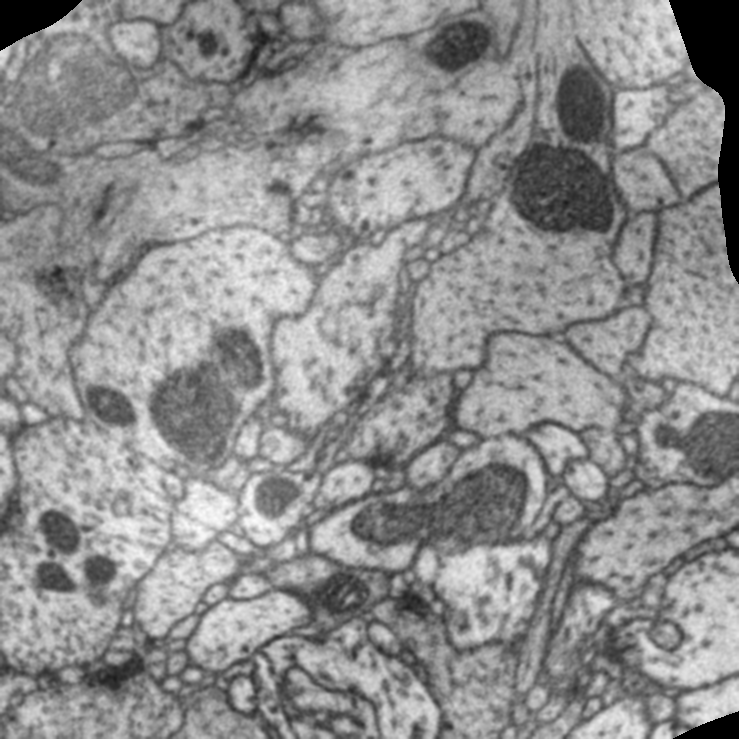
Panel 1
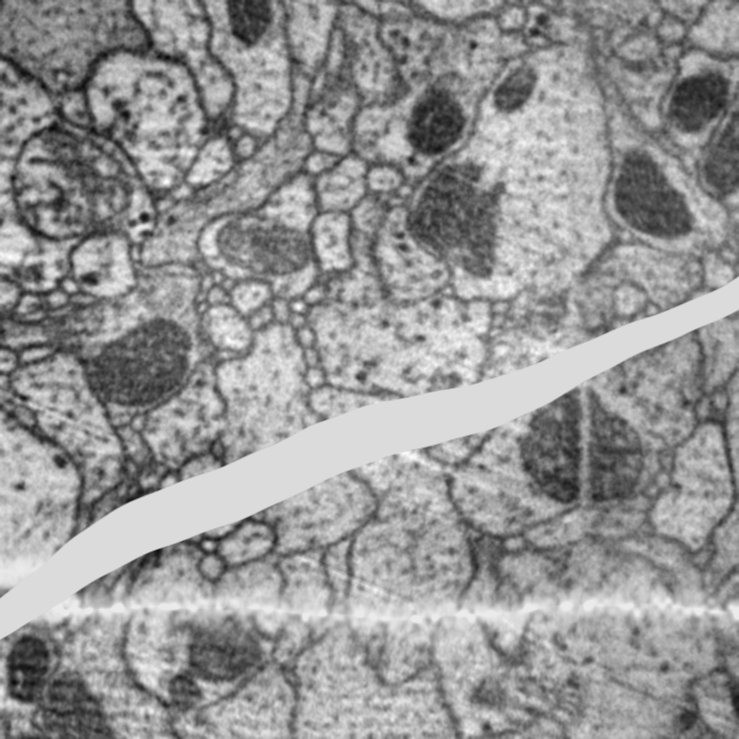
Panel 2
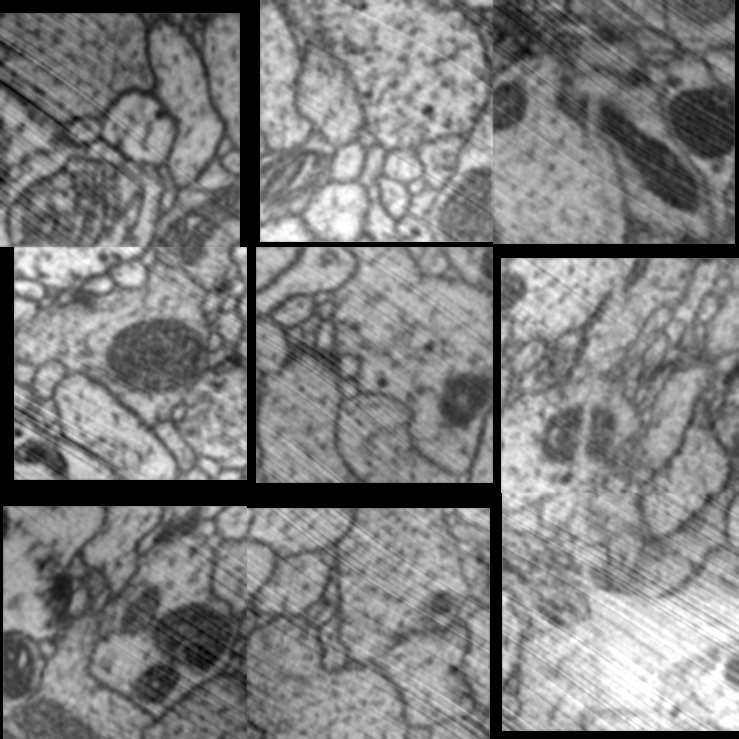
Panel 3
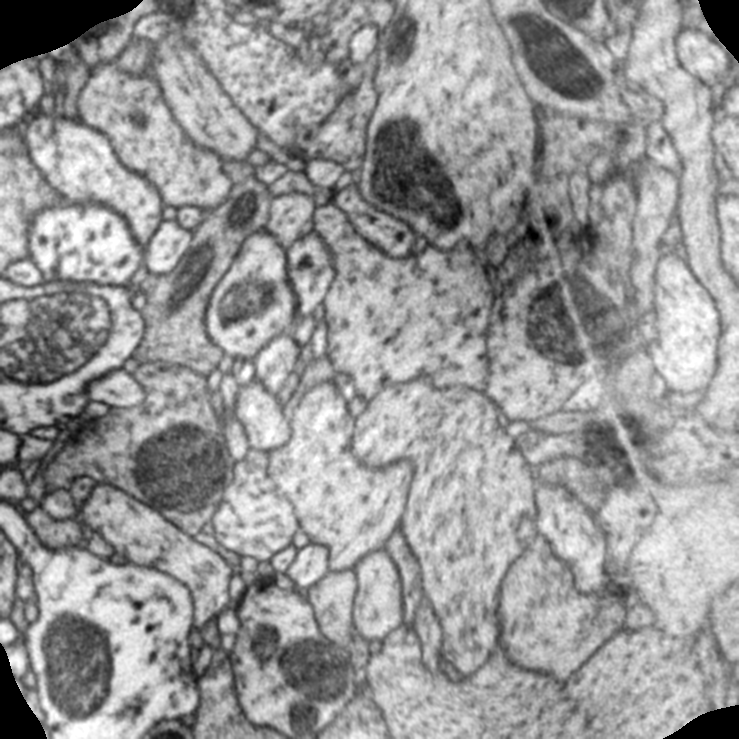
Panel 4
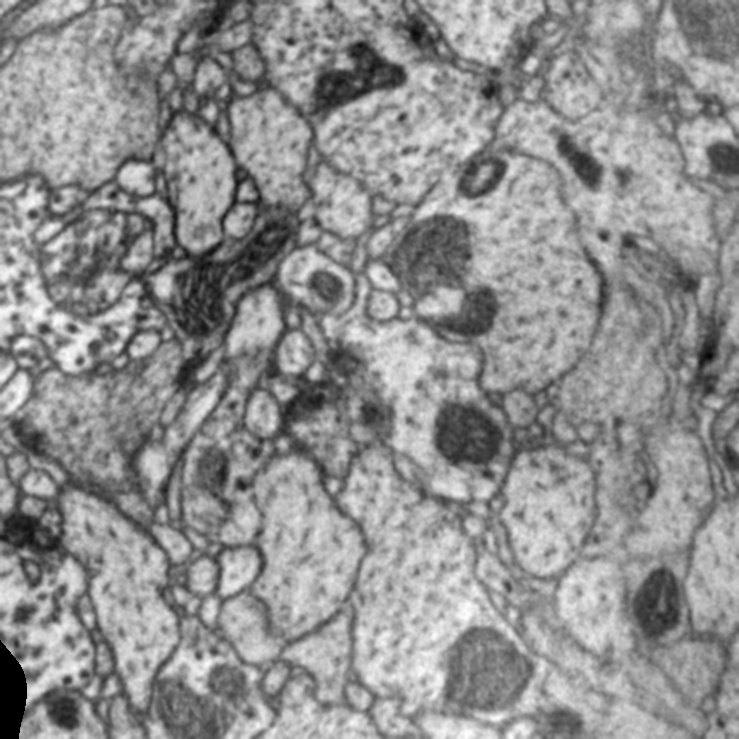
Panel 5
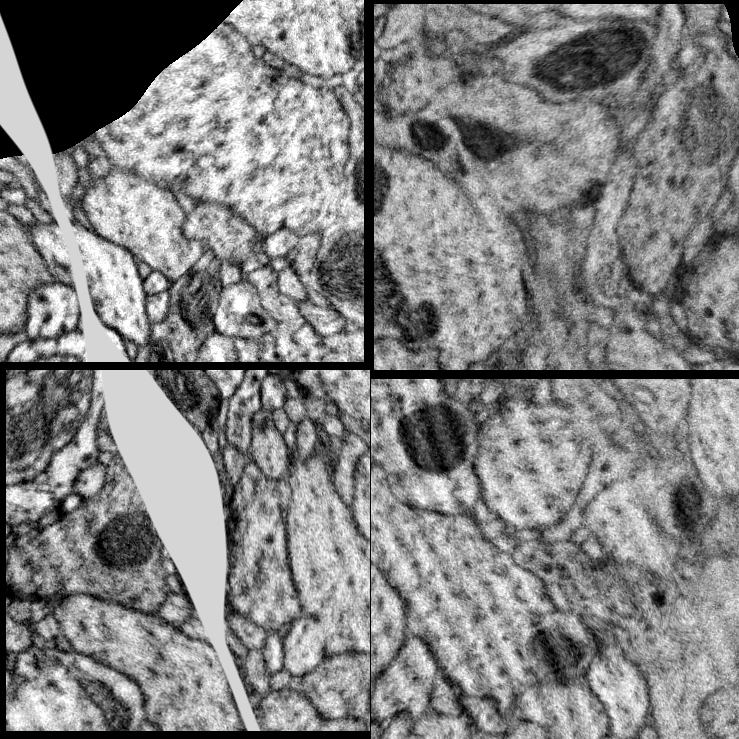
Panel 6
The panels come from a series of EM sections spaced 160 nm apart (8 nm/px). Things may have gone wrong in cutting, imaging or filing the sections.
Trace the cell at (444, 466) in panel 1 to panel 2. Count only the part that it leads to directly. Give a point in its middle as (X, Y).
(226, 331)

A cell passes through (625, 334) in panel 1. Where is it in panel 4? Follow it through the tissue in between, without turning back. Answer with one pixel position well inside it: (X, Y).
(378, 602)

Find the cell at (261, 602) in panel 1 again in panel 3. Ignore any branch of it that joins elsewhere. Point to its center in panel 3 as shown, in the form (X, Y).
(181, 83)

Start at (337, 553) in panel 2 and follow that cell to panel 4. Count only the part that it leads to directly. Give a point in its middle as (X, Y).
(411, 584)

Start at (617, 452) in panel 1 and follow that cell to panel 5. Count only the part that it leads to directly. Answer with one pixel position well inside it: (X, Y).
(243, 620)

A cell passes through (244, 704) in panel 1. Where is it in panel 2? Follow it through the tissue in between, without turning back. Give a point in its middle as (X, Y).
(149, 104)

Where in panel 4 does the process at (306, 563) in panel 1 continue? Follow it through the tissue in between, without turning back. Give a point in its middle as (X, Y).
(174, 313)

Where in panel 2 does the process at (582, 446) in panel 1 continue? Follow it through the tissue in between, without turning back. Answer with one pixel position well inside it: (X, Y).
(250, 541)

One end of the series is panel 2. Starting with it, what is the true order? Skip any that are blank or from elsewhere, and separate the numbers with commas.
2, 4, 3, 6, 5, 1

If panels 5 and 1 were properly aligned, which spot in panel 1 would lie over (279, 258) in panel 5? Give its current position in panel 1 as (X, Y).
(255, 547)

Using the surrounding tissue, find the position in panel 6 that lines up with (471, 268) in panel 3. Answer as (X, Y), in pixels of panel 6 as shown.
(391, 324)

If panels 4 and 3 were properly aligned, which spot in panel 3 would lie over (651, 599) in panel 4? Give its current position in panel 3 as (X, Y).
(539, 684)

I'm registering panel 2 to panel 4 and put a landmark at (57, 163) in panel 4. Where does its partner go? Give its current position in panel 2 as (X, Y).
(152, 35)

